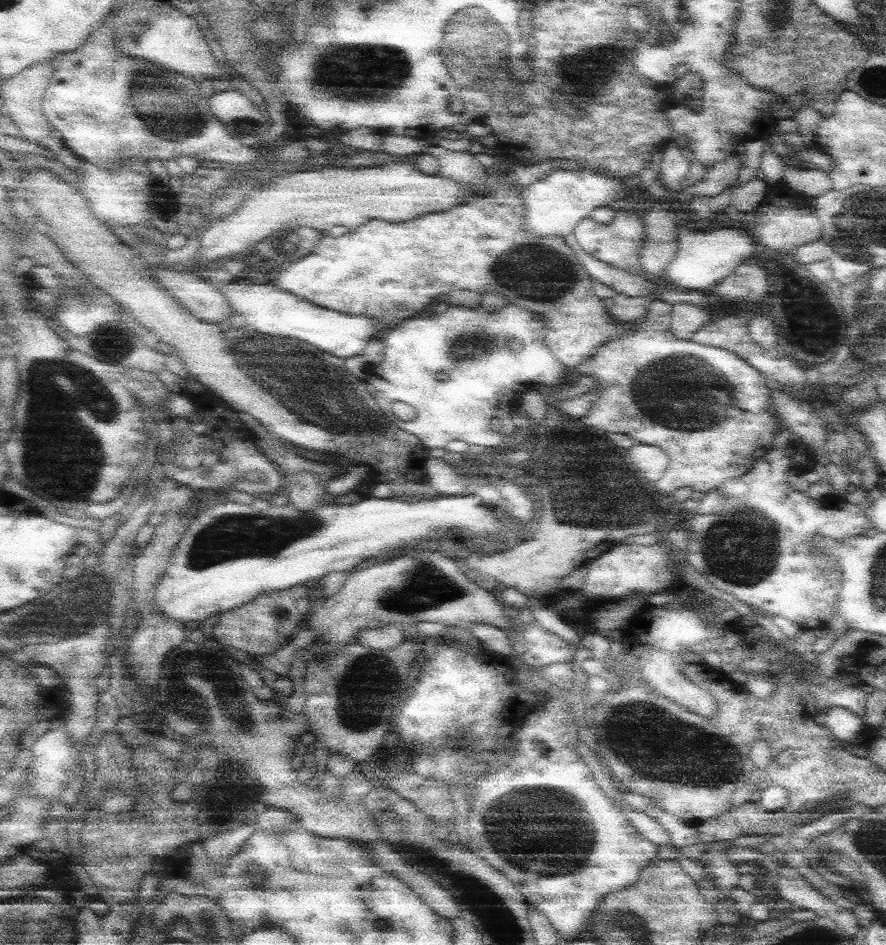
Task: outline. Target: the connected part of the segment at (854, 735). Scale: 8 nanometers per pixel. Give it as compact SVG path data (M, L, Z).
M829 708L825 718L825 724L829 726L829 730L833 732L833 736L837 740L841 740L847 746L857 746L857 742L861 740L861 734L865 732L865 722L863 718L859 718L857 714L845 710L845 708Z

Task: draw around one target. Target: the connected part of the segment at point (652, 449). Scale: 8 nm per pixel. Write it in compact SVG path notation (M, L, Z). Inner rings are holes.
M633 444L629 460L637 466L637 472L643 472L643 478L649 480L649 484L657 482L669 466L669 454L653 444Z

